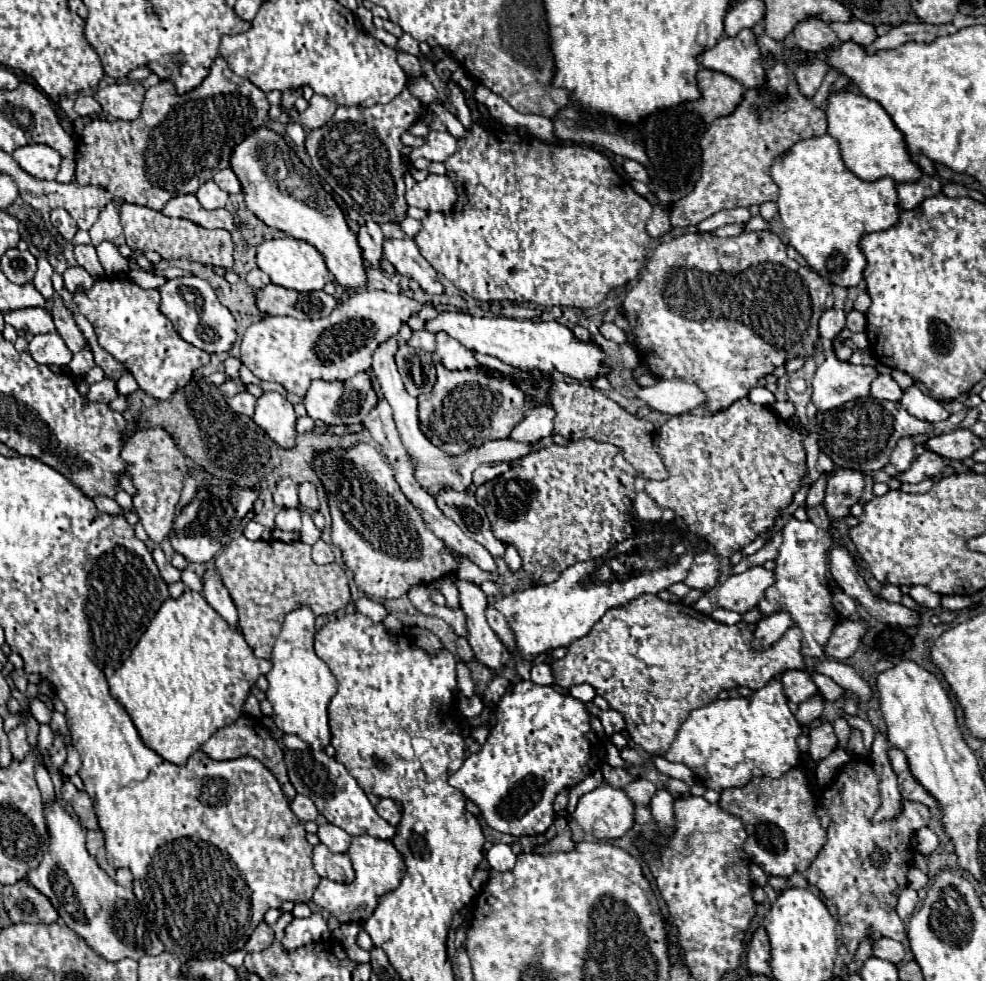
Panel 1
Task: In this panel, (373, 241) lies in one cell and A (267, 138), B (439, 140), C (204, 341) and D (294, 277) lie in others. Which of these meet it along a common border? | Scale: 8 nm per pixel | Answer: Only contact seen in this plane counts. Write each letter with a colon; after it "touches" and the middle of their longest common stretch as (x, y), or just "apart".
A: touches (358, 245)
B: apart
C: apart
D: apart

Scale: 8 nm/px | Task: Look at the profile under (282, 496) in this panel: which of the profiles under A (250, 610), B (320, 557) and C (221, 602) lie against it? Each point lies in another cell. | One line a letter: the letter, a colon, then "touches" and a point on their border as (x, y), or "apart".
A: apart
B: apart
C: apart

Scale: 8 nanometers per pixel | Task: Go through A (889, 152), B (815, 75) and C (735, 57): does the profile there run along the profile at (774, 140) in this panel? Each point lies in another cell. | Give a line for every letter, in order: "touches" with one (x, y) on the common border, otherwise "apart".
A: touches (826, 121)
B: touches (798, 87)
C: touches (764, 79)

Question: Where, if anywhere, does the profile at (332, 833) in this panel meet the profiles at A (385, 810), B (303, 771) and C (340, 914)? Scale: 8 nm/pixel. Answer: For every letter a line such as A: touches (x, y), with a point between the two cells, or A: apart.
A: apart
B: touches (340, 828)
C: touches (350, 845)

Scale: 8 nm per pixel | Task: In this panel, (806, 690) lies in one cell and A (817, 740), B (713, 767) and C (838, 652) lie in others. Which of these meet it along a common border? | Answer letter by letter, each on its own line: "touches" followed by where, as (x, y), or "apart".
A: apart
B: touches (783, 688)
C: apart

